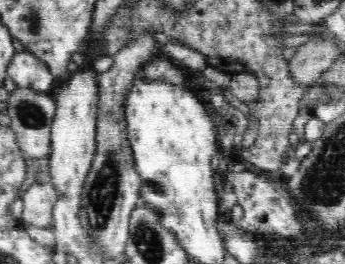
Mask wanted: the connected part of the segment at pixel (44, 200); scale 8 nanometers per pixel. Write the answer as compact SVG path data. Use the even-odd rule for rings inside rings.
M34 183L22 192L21 220L26 225L50 228L53 221L53 207L57 201L55 187L51 183Z

